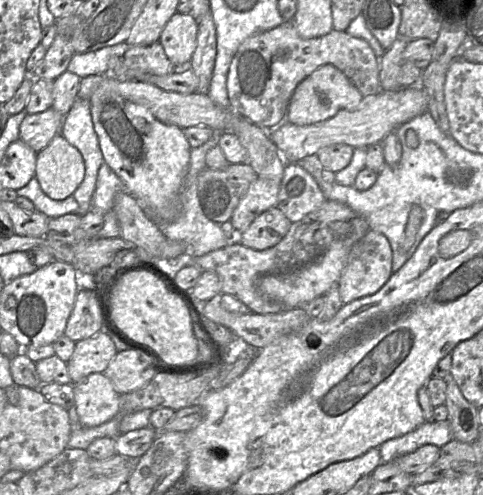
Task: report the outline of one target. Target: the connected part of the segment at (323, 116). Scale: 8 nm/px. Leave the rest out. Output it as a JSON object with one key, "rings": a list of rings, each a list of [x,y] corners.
{"rings":[[[325,64],[296,86],[288,104],[286,120],[299,126],[315,124],[335,116],[340,110],[356,109],[362,99],[362,94],[342,71]]]}

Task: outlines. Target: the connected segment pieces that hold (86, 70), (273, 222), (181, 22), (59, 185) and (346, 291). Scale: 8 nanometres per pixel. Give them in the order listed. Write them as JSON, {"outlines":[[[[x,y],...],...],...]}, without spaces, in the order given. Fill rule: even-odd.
{"outlines":[[[[123,42],[94,51],[76,53],[68,65],[68,71],[81,78],[105,74],[109,72],[109,60],[114,56],[123,57],[129,47],[127,42]]],[[[276,206],[264,211],[256,217],[249,227],[242,233],[237,235],[237,241],[250,249],[262,251],[276,245],[287,233],[291,222]]],[[[176,12],[166,23],[160,43],[170,61],[186,66],[197,46],[198,21],[191,14]]],[[[61,134],[37,154],[36,174],[43,192],[53,200],[64,200],[82,183],[85,165],[81,153]]],[[[372,229],[352,247],[338,282],[340,298],[344,304],[376,293],[392,274],[392,251],[387,238]]]]}

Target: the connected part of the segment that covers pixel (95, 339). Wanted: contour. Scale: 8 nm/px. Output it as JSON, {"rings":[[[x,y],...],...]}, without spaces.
{"rings":[[[103,329],[90,338],[76,342],[73,355],[67,362],[71,384],[90,374],[103,373],[117,352],[111,337]]]}

